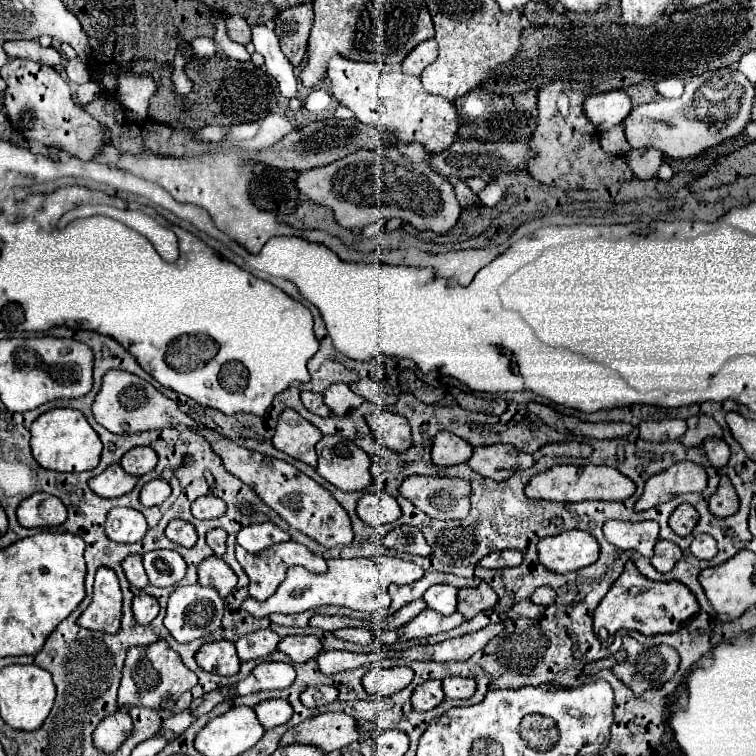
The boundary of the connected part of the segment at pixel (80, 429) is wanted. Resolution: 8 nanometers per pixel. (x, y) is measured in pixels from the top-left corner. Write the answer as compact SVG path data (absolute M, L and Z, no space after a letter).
M60 408L60 410L44 412L34 420L30 428L30 448L34 460L46 470L86 472L98 466L102 442L82 412L72 408Z

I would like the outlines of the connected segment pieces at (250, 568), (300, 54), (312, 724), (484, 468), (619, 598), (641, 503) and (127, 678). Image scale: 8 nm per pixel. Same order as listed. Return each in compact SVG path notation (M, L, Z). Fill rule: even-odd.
M294 540L282 542L282 544L274 544L274 546L258 552L258 554L248 554L244 548L240 548L240 546L236 544L236 558L238 558L240 566L244 568L244 572L248 574L248 578L250 578L250 584L248 584L250 596L256 598L256 600L260 600L260 602L268 600L268 598L276 592L276 588L278 588L280 582L284 580L286 570L288 570L290 566L296 566L296 564L298 564L298 566L304 566L306 570L310 570L310 572L324 572L324 570L326 570L326 560L324 560L324 558L312 554L306 546L302 546L302 544L294 542Z
M310 2L290 6L290 8L282 10L274 20L276 22L274 32L280 40L282 52L286 54L286 58L290 60L292 66L300 66L302 58L306 56L312 20L314 20L314 12L312 12Z
M326 712L290 728L280 738L280 746L312 744L328 754L332 750L340 750L348 746L350 742L366 740L366 738L374 740L376 736L378 734L362 734L356 726L356 720L344 712Z
M494 444L494 446L478 446L474 448L468 466L478 474L492 478L492 480L508 480L514 472L520 470L518 450L508 444Z
M628 562L620 578L614 582L614 586L608 590L608 594L602 598L602 602L594 612L594 634L598 636L602 646L608 648L614 642L614 634L620 628L638 630L644 636L670 634L676 632L686 620L694 618L698 612L700 612L700 604L696 602L696 596L682 582L648 580L638 572L634 562ZM632 588L636 588L636 594L630 594Z
M676 462L668 470L648 478L642 498L636 502L636 512L654 508L662 502L672 500L676 494L684 492L702 492L706 488L706 470L702 464L694 462Z
M166 640L150 646L134 646L128 650L122 682L118 688L118 706L148 706L154 710L172 710L176 700L198 684L198 676L188 670Z

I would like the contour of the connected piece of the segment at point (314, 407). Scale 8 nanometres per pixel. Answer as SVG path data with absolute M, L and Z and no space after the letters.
M304 392L304 394L300 394L300 398L302 398L302 404L306 406L308 412L318 414L318 416L330 416L330 410L328 410L328 406L324 404L322 394L316 394L316 392Z

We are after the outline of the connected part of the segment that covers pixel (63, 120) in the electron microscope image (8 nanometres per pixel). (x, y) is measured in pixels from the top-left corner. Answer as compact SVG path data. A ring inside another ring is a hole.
M10 60L2 68L2 78L8 84L4 92L8 120L28 140L36 140L44 146L58 144L64 152L82 160L92 160L96 152L102 150L104 130L82 106L72 100L70 86L52 66L32 60Z

